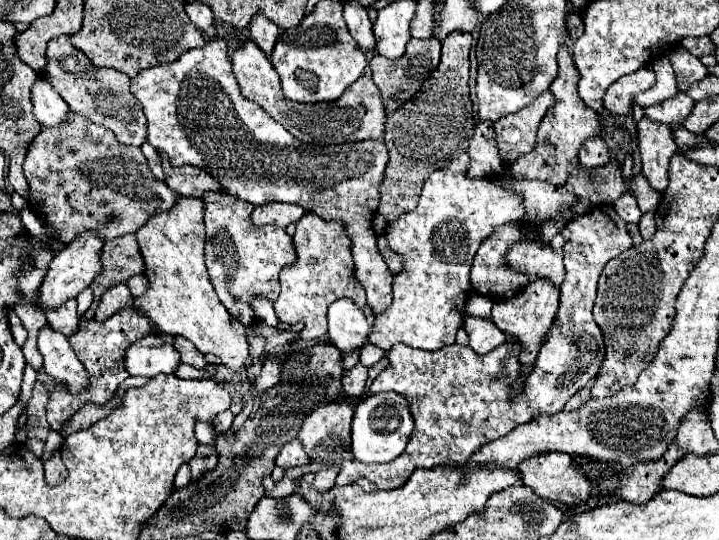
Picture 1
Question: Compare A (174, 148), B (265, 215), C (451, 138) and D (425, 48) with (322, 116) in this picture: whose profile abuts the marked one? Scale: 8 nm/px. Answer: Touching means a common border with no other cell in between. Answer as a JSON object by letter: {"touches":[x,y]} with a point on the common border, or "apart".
{"A":{"touches":[282,124]},"B":"apart","C":{"touches":[384,127]},"D":{"touches":[380,96]}}

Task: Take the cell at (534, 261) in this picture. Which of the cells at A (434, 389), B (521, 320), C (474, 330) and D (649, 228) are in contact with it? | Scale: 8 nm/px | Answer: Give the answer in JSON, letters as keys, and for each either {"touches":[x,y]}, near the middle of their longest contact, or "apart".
{"A":{"touches":[563,267]},"B":{"touches":[547,277]},"C":"apart","D":"apart"}

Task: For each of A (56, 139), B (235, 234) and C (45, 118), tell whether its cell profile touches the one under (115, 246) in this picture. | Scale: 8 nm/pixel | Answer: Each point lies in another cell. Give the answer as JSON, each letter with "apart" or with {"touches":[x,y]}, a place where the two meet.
{"A":{"touches":[119,236]},"B":"apart","C":"apart"}

